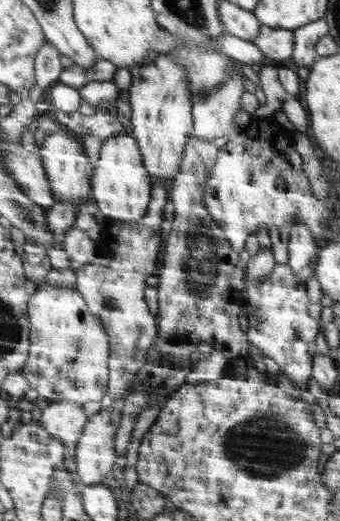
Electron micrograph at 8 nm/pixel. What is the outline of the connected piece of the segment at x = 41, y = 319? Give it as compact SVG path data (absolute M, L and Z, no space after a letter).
M43 284L33 295L30 308L33 350L23 371L31 387L51 403L101 403L112 377L112 344L107 328L93 315L83 294L76 288Z

